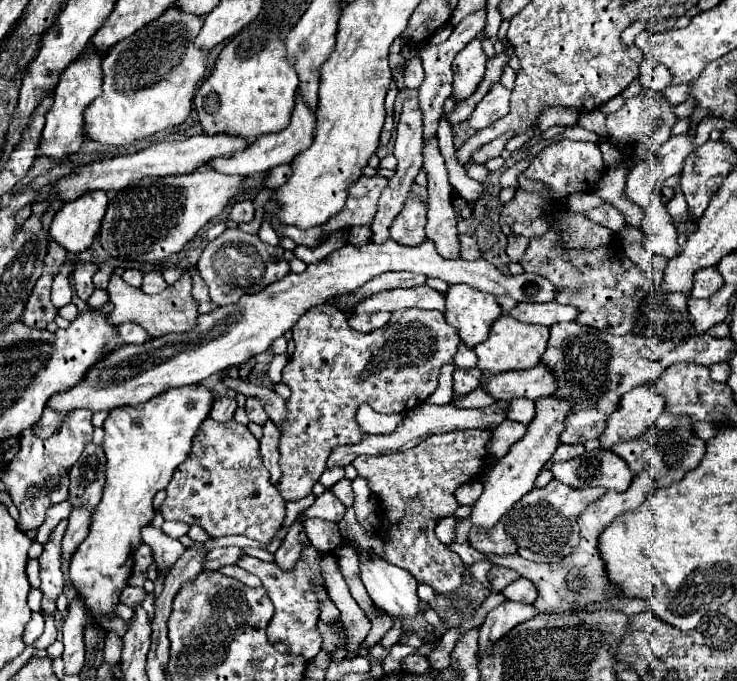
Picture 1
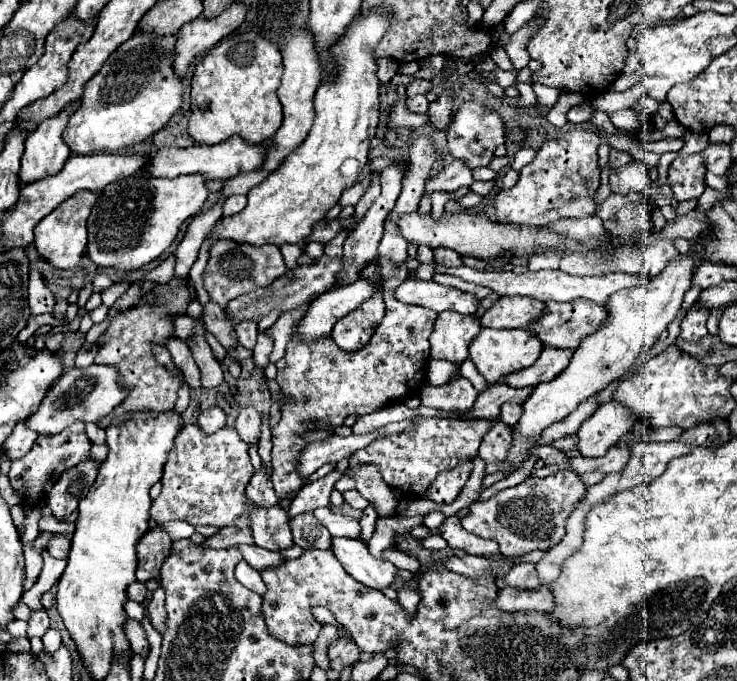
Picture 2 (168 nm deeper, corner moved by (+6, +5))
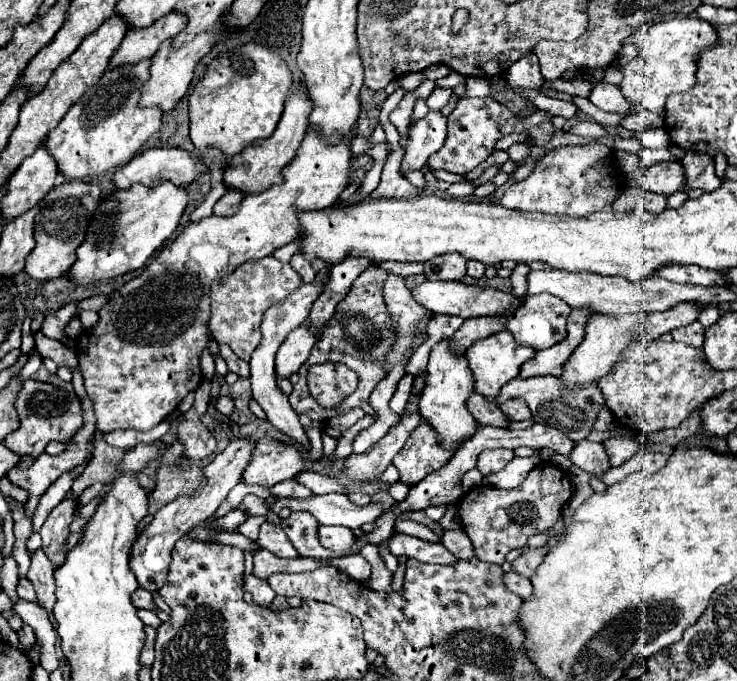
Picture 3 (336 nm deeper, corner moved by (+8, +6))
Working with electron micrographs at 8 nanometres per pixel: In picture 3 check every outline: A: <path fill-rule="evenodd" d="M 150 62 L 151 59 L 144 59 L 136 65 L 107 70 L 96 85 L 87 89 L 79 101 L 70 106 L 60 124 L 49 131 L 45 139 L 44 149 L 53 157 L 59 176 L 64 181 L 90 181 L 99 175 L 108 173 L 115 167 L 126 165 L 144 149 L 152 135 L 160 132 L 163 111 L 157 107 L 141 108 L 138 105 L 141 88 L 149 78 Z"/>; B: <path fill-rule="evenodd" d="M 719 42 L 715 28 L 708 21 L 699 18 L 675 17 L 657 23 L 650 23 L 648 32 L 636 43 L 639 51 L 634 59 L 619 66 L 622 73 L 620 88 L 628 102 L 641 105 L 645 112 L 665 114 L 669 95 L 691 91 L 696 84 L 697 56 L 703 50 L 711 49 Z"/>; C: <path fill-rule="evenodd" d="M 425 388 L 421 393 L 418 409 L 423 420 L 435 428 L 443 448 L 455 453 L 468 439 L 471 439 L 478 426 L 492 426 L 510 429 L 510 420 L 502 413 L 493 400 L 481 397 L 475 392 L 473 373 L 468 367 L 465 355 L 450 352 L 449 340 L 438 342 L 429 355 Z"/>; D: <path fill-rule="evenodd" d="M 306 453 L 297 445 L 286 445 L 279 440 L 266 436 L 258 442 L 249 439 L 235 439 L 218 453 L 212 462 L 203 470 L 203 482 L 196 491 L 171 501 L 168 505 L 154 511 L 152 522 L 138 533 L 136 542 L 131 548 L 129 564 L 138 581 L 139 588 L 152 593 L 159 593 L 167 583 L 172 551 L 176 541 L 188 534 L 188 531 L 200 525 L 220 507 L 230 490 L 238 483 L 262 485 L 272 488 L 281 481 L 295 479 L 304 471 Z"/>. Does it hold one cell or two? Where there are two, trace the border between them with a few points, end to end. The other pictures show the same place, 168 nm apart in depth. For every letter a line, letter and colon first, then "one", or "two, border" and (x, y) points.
A: one
B: one
C: two, border (474, 392), (467, 398), (466, 407), (479, 425)
D: two, border (255, 443), (250, 454), (250, 461), (243, 469), (241, 481)

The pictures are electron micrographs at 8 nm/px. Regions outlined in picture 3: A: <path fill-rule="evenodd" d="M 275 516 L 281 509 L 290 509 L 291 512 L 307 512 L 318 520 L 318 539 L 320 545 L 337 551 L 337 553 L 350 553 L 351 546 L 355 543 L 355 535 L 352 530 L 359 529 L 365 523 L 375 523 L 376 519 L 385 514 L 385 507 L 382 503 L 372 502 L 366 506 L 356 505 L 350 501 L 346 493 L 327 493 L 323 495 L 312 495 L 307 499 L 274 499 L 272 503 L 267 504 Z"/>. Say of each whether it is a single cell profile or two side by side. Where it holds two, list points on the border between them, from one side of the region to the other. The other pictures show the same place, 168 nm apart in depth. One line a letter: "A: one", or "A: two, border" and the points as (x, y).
A: two, border (320, 524), (342, 525), (347, 526), (351, 530)

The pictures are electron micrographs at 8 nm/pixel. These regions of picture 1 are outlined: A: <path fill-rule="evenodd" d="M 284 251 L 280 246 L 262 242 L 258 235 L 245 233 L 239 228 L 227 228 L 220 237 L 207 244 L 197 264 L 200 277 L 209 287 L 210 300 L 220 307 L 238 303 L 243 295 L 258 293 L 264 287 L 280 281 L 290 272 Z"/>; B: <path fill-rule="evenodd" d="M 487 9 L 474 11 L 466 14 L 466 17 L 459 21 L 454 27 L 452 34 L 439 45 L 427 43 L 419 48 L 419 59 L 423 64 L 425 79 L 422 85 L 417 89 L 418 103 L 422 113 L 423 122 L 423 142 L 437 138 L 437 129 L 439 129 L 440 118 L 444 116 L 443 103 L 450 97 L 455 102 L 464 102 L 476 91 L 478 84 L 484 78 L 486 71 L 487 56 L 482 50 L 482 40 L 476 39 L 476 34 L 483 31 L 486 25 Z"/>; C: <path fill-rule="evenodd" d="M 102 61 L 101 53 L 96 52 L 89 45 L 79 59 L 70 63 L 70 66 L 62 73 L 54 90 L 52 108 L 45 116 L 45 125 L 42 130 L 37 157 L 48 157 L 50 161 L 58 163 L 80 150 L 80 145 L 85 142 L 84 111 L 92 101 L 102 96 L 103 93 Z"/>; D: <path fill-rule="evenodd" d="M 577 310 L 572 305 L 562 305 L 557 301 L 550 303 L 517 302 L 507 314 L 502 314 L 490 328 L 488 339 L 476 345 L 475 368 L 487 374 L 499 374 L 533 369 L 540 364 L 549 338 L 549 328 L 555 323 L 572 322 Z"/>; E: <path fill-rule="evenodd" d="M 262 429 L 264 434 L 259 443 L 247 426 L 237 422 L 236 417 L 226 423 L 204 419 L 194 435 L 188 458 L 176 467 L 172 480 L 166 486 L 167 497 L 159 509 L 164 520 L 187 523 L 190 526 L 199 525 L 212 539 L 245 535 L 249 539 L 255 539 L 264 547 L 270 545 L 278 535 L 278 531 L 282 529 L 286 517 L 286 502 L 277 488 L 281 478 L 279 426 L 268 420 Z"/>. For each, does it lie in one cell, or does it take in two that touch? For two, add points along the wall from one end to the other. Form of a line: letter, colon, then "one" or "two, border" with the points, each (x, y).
A: one
B: two, border (475, 38), (472, 38), (455, 55), (450, 65), (452, 73), (451, 96)
C: one
D: two, border (507, 314), (524, 323), (542, 324), (548, 328)
E: two, border (259, 443), (261, 462), (269, 473), (269, 481), (276, 486)

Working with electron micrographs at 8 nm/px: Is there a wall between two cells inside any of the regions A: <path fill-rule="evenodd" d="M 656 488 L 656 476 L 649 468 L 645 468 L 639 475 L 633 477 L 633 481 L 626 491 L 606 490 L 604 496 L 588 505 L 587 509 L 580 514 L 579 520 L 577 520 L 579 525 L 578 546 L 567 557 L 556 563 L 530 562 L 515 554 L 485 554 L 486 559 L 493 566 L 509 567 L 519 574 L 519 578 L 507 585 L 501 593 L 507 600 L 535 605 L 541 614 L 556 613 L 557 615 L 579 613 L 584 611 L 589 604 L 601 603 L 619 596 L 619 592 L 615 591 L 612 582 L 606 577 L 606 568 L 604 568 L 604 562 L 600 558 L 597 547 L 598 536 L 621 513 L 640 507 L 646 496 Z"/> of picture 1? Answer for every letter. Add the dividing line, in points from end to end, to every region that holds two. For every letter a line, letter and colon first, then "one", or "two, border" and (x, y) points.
A: two, border (519, 576), (526, 577), (535, 586), (537, 597), (534, 603)

